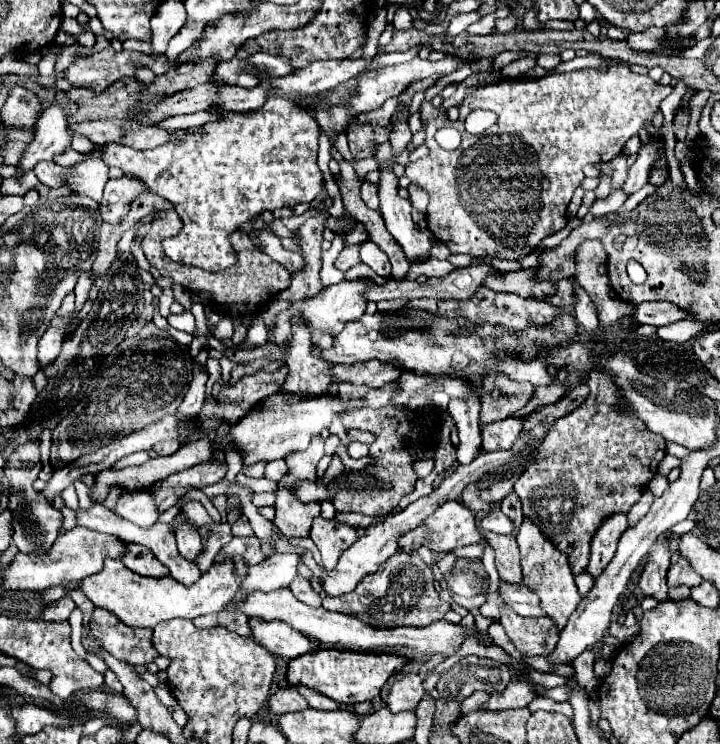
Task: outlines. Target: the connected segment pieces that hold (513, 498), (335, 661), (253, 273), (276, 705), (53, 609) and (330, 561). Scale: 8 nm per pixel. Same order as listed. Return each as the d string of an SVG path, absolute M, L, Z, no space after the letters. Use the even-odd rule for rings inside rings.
M509 493L509 497L505 499L505 503L501 505L501 511L513 521L513 525L515 525L515 531L511 533L511 537L517 537L517 533L519 533L519 527L521 527L521 523L523 523L523 513L521 513L521 501L519 501L519 497L515 495L515 493Z
M319 649L313 653L305 653L293 661L289 661L287 679L289 685L305 685L315 689L341 705L353 705L361 701L371 701L379 695L381 687L389 681L391 675L401 671L407 665L407 659L387 653L353 653L339 649Z
M157 211L153 215L153 219L151 219L151 229L143 237L143 251L145 251L147 261L163 277L171 277L175 283L183 285L187 291L211 295L211 301L223 311L231 311L233 315L239 315L239 317L253 315L265 303L269 303L269 299L273 299L279 291L287 289L289 283L291 283L289 271L283 265L277 265L277 261L273 261L269 255L265 255L259 249L255 249L247 233L233 233L231 241L233 241L233 249L237 251L239 259L229 269L223 269L219 273L205 273L201 269L193 269L191 265L177 265L175 261L169 261L169 257L165 257L165 253L161 253L161 241L165 237L177 235L179 231L181 231L181 219L177 217L177 213L173 213L173 211Z
M287 687L287 689L279 689L275 695L271 695L269 699L269 709L271 713L283 715L289 711L301 711L307 709L307 701L297 693L295 687Z
M63 597L55 603L49 603L43 613L41 613L41 619L45 621L67 621L69 615L73 611L73 599L71 597Z
M319 515L319 519L313 523L311 539L321 553L321 567L329 571L337 565L337 557L341 555L341 551L357 541L357 531L351 525L337 523L335 519L323 519Z

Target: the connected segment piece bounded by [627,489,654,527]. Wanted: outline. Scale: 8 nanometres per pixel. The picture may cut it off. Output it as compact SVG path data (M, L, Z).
M645 489L641 499L627 513L628 525L635 526L648 513L653 502L654 495L649 489Z

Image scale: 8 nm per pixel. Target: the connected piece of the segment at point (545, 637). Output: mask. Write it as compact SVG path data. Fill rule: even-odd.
M511 607L501 609L501 625L505 627L509 639L523 655L541 655L549 657L549 653L557 645L559 631L547 617L519 617Z

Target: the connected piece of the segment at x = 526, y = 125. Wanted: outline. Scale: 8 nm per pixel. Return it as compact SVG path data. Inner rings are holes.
M609 65L607 71L599 71L599 69L579 69L579 71L571 71L571 73L553 73L553 75L547 75L547 77L541 77L541 79L529 79L529 81L517 81L517 79L507 78L503 79L503 81L497 81L497 83L491 83L491 85L485 85L485 87L479 87L473 95L465 97L465 105L459 107L459 111L461 111L459 121L455 121L455 123L449 121L447 115L441 113L439 109L435 109L431 103L423 103L421 105L421 117L423 117L423 123L427 125L427 139L425 139L425 143L431 149L431 153L425 159L419 159L415 163L409 163L405 175L411 179L411 183L421 185L429 193L429 199L431 199L429 201L429 207L427 207L429 231L435 235L437 241L441 241L443 245L447 245L453 255L465 253L465 255L471 255L471 257L495 257L495 259L507 259L507 261L519 261L521 257L527 257L529 253L533 253L539 247L539 243L541 243L543 237L553 235L553 233L565 229L565 225L569 221L565 211L567 211L567 205L569 205L569 201L573 197L573 191L583 181L583 167L589 165L589 163L607 163L613 157L617 157L623 151L625 143L633 135L637 135L647 121L653 119L653 113L659 109L659 103L671 93L671 89L673 89L671 85L659 85L659 83L655 83L649 75L637 75L631 69L627 69L627 67ZM475 109L495 111L499 115L497 125L493 125L483 135L469 135L469 133L465 133L465 127L463 127L465 117L471 111L475 111ZM441 127L455 127L455 129L461 131L463 143L461 143L461 147L457 151L445 151L445 149L441 149L437 145L437 141L435 141L433 135Z

